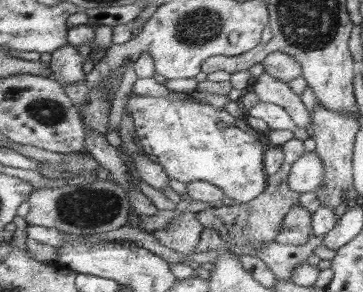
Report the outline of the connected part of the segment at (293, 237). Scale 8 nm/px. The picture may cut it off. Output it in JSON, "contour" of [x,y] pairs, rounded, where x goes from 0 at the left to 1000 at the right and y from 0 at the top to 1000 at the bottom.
{"contour":[[[807,709],[782,750],[760,825],[780,839],[840,839],[860,808],[860,743],[840,709]]]}

